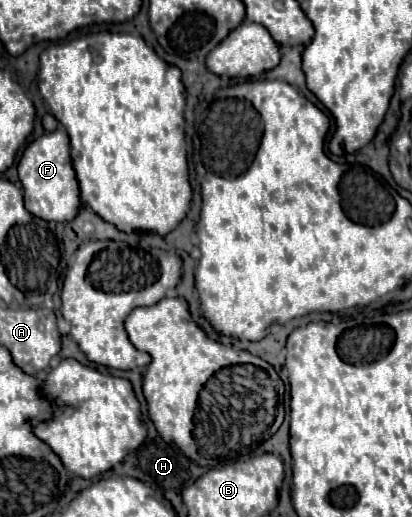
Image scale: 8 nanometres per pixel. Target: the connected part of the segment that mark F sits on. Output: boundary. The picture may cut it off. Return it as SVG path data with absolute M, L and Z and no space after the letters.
M59 126L55 132L43 134L31 144L27 144L19 166L19 180L23 184L25 208L43 220L69 222L79 210L79 188L75 180L75 170L69 158L69 138L67 132Z

